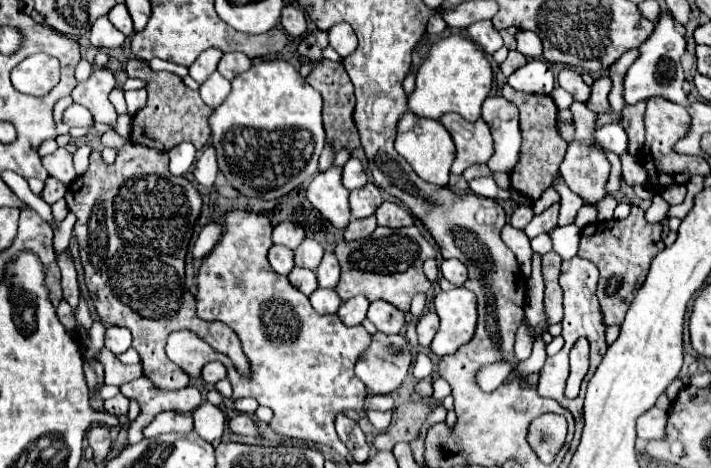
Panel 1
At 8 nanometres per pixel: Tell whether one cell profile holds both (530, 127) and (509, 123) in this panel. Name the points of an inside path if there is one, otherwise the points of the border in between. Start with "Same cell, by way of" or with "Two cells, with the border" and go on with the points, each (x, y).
Two cells, with the border (500, 94), (504, 95), (505, 99), (508, 99), (511, 103), (514, 103), (520, 113), (519, 125), (522, 137), (520, 157), (519, 162), (509, 175)

